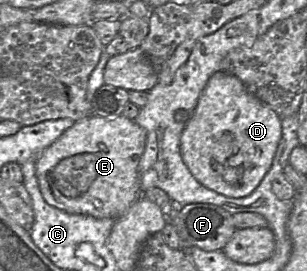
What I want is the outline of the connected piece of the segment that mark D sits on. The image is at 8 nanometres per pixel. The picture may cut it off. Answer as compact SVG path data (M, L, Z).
M218 71L208 80L180 138L183 162L204 187L231 198L250 195L269 171L282 135L280 117L248 92L233 74Z

